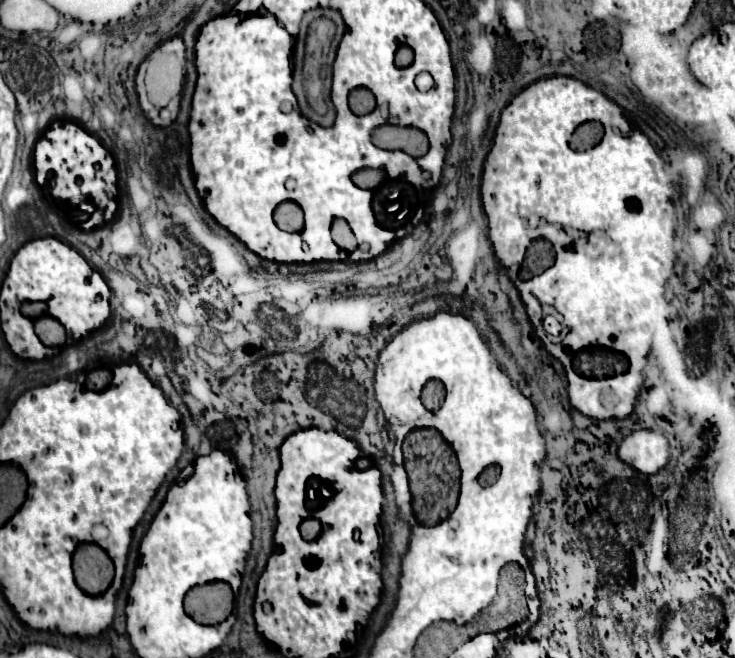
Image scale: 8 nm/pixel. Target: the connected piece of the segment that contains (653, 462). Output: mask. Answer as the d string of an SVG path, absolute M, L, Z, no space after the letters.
M636 430L620 442L618 454L642 474L656 474L668 462L668 442L654 430Z

